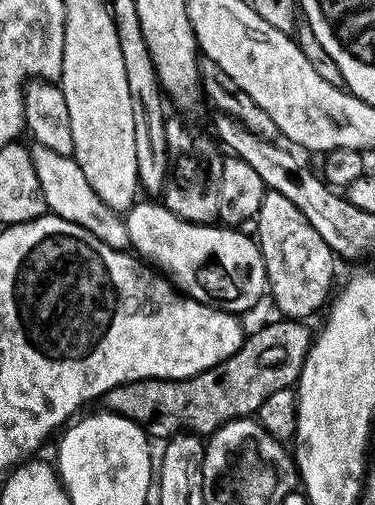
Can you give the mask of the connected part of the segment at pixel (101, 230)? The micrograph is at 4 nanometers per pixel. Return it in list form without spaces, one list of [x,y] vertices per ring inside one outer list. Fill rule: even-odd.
[[[34,144],[31,152],[50,214],[67,219],[71,223],[79,223],[79,227],[91,231],[91,235],[107,243],[107,247],[122,251],[130,248],[129,232],[122,214],[116,209],[109,209],[107,203],[103,203],[103,199],[95,195],[91,183],[87,183],[87,175],[83,175],[83,167],[79,167],[77,161],[72,157],[59,155],[39,144]]]

